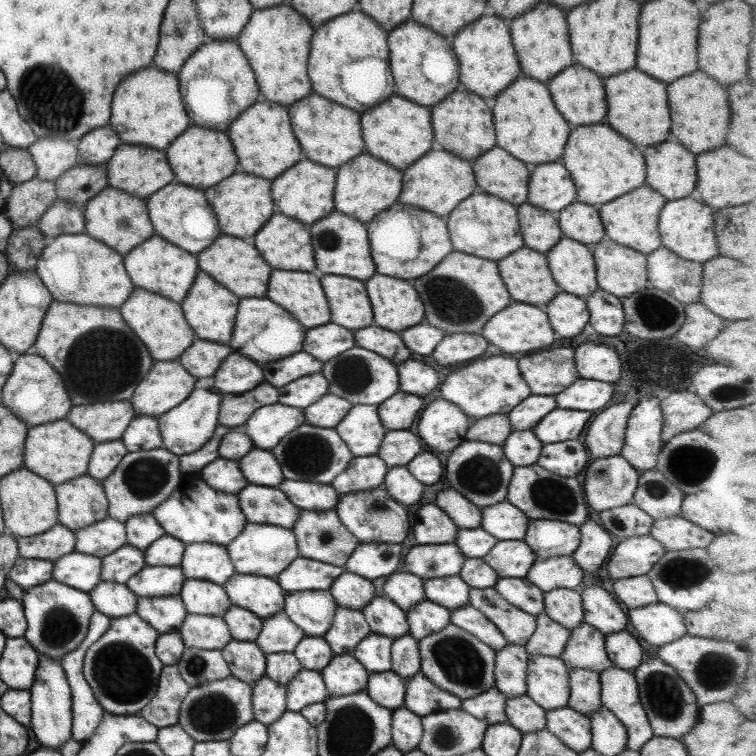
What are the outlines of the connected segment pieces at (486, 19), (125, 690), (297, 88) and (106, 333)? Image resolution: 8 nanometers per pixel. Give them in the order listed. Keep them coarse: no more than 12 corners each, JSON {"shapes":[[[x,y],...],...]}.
{"shapes":[[[481,16],[453,38],[458,84],[481,98],[519,64],[505,22]],[[135,613],[110,618],[82,674],[105,713],[154,696],[158,637]],[[287,2],[254,9],[235,43],[260,99],[312,92],[313,28]],[[52,301],[32,351],[72,406],[129,401],[149,351],[115,308]]]}

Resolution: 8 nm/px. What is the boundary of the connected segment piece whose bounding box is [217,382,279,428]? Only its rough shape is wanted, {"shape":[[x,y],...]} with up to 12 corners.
{"shape":[[269,384],[239,396],[222,393],[217,424],[233,428],[249,414],[277,402]]}

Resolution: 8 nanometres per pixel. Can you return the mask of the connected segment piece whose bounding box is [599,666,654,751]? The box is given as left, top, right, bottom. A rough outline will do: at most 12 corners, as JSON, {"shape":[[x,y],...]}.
{"shape":[[599,673],[601,707],[625,727],[626,749],[654,736],[633,673]]}

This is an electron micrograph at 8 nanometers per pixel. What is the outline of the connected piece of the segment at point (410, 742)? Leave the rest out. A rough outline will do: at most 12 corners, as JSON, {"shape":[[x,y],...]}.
{"shape":[[401,706],[391,711],[391,742],[405,755],[421,740],[421,719]]}

